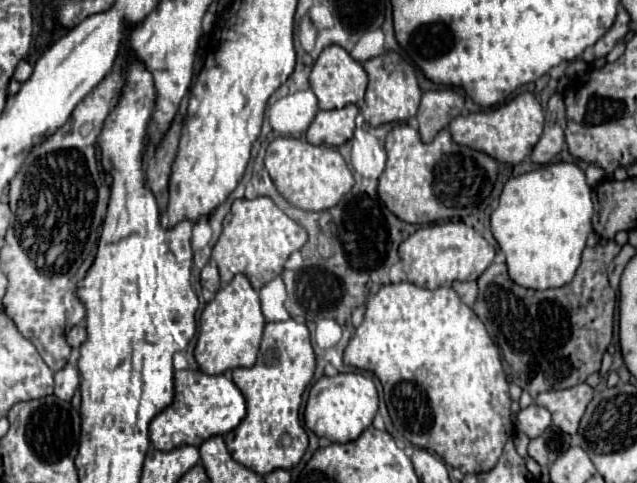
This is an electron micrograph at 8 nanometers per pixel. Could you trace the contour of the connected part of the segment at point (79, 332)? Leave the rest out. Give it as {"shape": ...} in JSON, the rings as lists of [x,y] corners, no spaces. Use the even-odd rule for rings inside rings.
{"shape":[[[78,324],[78,326],[74,326],[72,330],[70,330],[70,334],[66,336],[66,340],[70,342],[70,346],[72,348],[80,348],[82,346],[82,342],[86,340],[86,326],[84,324]]]}

